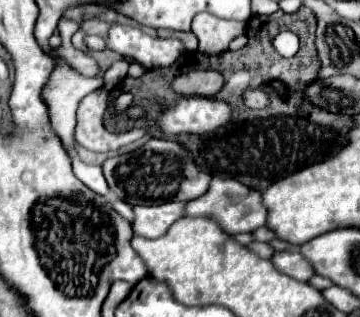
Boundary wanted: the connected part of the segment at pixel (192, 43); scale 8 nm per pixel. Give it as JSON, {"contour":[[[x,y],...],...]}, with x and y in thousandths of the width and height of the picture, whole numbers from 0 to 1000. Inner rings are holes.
{"contour":[[[442,91],[436,110],[442,110],[447,123],[458,123],[458,117],[486,117],[486,123],[497,123],[497,129],[514,142],[514,155],[525,155],[525,161],[542,161],[550,151],[550,123],[542,104],[531,104],[531,98],[508,104],[508,98],[458,98],[458,91]]]}

